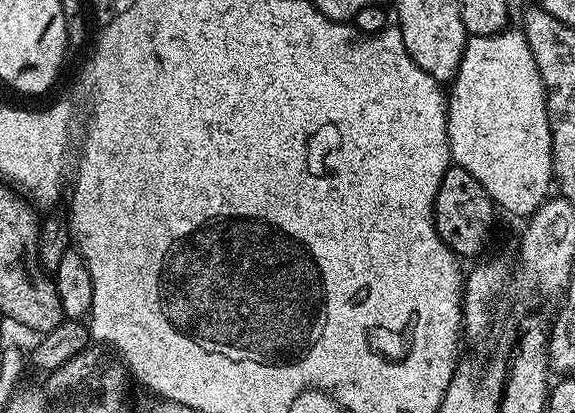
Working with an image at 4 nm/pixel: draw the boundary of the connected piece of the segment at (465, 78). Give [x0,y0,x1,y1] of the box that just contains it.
[446,29,554,217]

